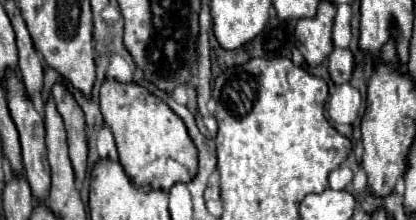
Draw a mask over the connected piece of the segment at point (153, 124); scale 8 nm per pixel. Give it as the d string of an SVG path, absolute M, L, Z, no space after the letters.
M107 79L101 87L101 113L103 113L105 125L111 129L115 137L119 163L123 165L125 173L129 175L135 187L169 191L175 183L189 183L197 175L197 151L195 151L195 145L191 143L191 137L187 135L187 129L183 127L183 121L161 99L147 93L143 87L135 83L121 85Z

